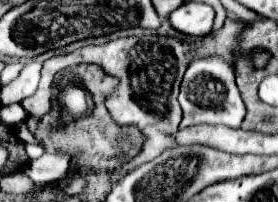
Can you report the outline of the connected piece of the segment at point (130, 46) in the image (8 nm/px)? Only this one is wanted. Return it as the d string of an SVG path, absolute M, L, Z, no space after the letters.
M227 20L225 26L215 34L213 40L197 38L197 40L183 42L183 40L175 40L175 38L145 34L143 38L119 38L119 40L111 40L101 46L85 46L71 54L53 56L49 60L45 60L45 64L43 64L41 82L39 82L37 92L33 96L25 98L21 102L21 106L29 116L45 116L51 110L51 98L53 98L51 86L53 86L55 76L77 64L97 64L107 74L119 78L119 86L107 98L105 106L107 106L109 114L113 114L113 120L117 124L139 126L139 130L145 134L145 142L143 142L141 152L135 158L131 158L127 164L123 164L119 168L109 170L111 182L117 182L127 172L135 170L137 166L149 162L149 160L155 160L161 152L165 152L165 148L177 146L177 142L173 138L173 134L179 130L179 122L181 122L181 106L177 102L177 94L179 94L179 84L187 70L187 64L191 62L191 50L195 46L199 46L201 42L205 42L205 54L219 54L225 58L227 64L231 64L235 60L235 54L241 48L239 34L241 34L241 22Z

